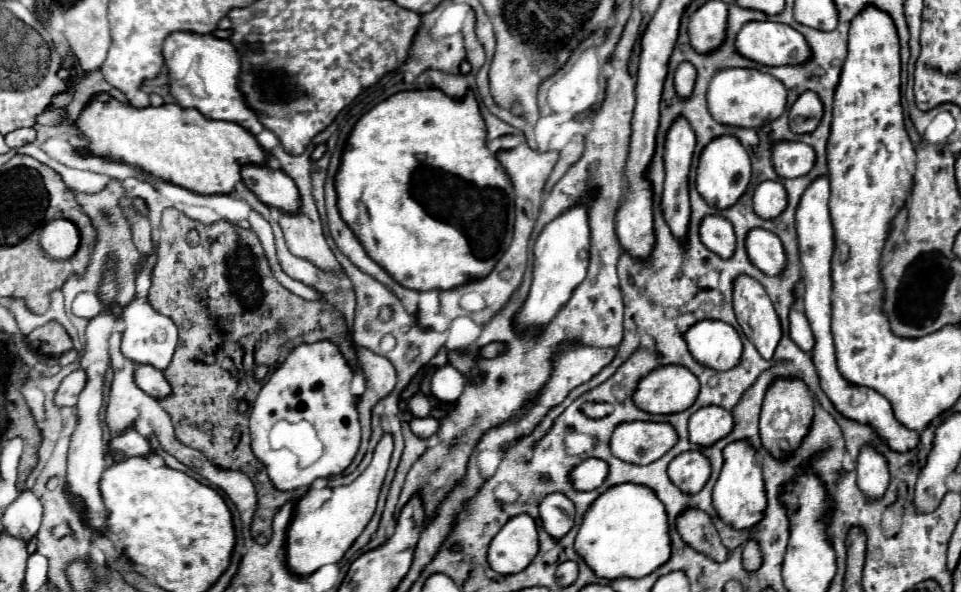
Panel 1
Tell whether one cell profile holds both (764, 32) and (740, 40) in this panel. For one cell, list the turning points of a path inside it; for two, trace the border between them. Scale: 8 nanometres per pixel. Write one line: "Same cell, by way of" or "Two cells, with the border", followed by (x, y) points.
Same cell, by way of (752, 38)

